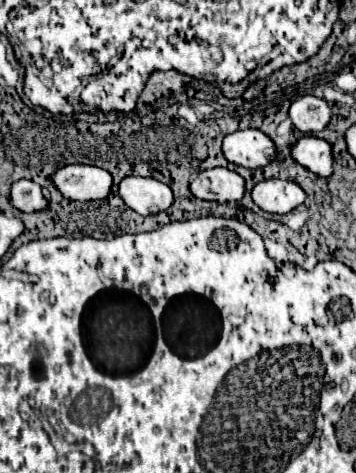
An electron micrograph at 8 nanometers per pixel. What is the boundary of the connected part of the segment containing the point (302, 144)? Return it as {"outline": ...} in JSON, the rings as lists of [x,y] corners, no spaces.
{"outline":[[[312,135],[302,137],[290,147],[290,155],[296,163],[300,163],[302,167],[306,167],[308,171],[320,177],[328,177],[332,173],[332,165],[334,165],[332,149],[324,139]]]}

